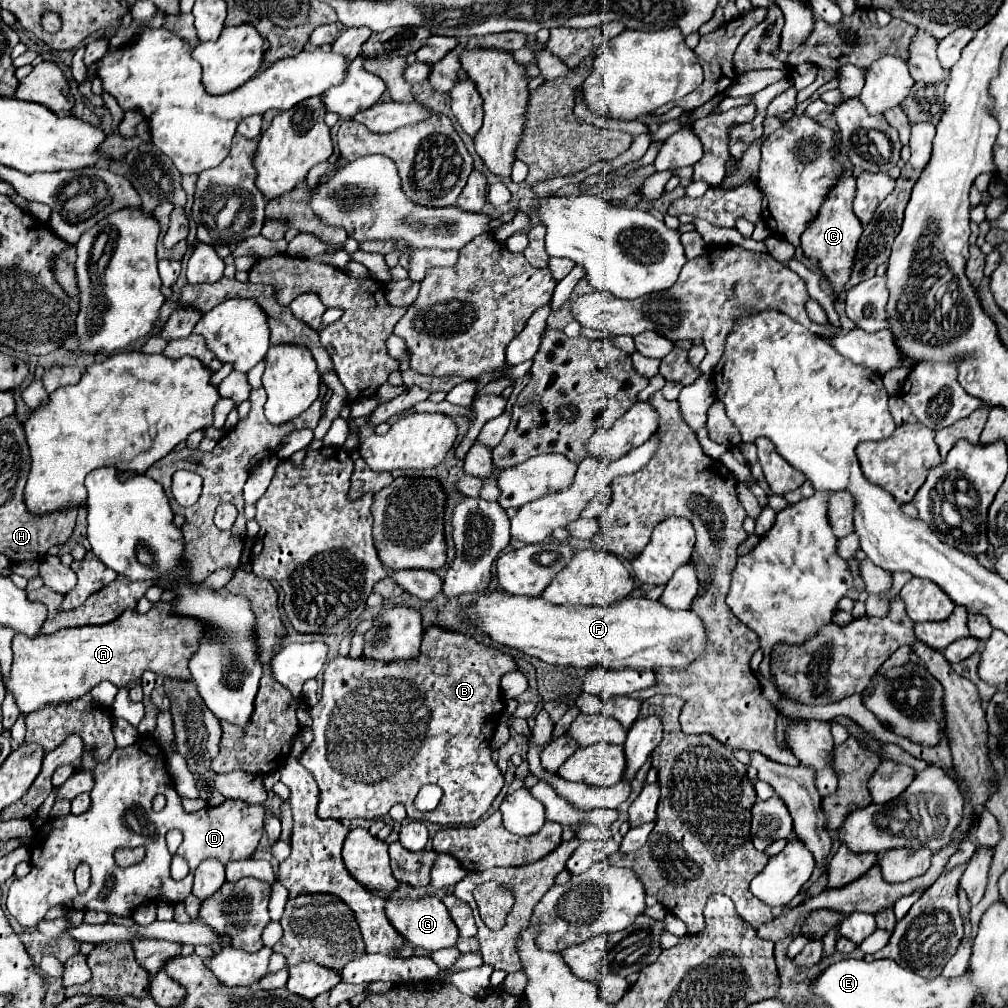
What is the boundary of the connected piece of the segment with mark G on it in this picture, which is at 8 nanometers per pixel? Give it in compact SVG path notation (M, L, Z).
M426 895L418 899L394 899L388 897L384 903L384 911L388 921L402 933L406 941L410 941L416 947L424 947L428 951L438 951L444 947L452 947L458 939L458 929L454 927L454 921L450 919L444 903L438 895Z

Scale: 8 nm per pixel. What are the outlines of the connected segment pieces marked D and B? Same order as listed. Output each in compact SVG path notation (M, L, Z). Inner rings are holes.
M140 735L136 743L114 749L106 763L96 761L92 749L84 749L82 767L94 777L90 809L76 817L46 821L36 831L30 847L32 871L10 885L6 907L22 927L36 927L52 905L132 915L138 905L154 901L156 895L164 895L170 903L184 901L192 891L194 871L202 861L218 859L222 865L230 861L246 861L258 847L262 837L262 807L240 799L226 799L222 805L208 805L200 813L186 813L178 793L174 791L172 777L166 771L166 755L152 735ZM158 793L166 797L166 807L160 813L154 813L152 799ZM170 829L178 829L184 835L176 855L188 861L190 873L182 881L174 881L170 877L170 863L174 857L166 847L166 833ZM116 847L146 847L146 857L138 865L122 869L116 867L112 857ZM80 861L88 863L92 873L92 883L82 895L76 891L74 883L74 869ZM108 877L114 877L114 885L110 887ZM104 889L110 893L100 897Z
M430 625L424 631L422 637L422 645L420 645L420 655L410 659L410 661L390 661L390 663L382 663L382 659L366 659L362 657L342 657L336 655L334 661L330 661L324 669L324 687L322 687L322 697L318 701L316 707L310 709L312 715L312 731L314 731L314 741L312 745L302 753L300 763L314 775L318 787L320 787L320 803L318 803L318 815L322 819L354 819L354 817L362 817L362 819L376 819L376 817L384 817L388 815L390 807L394 803L404 803L408 817L410 819L418 819L418 821L430 821L430 823L438 823L438 825L468 825L478 821L494 803L494 799L498 797L502 785L504 785L504 775L500 773L500 769L492 763L492 749L490 749L490 741L494 737L494 731L498 727L498 719L504 711L504 701L502 701L502 693L500 693L500 679L510 673L510 671L518 671L516 659L510 653L502 653L494 647L486 647L484 643L480 643L476 637L468 635L468 633L460 633L460 631L452 631L440 625ZM434 783L442 789L442 799L438 803L438 807L430 813L422 813L414 807L414 797L420 791L420 787Z

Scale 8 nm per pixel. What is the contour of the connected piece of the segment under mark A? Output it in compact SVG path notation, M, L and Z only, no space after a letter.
M156 601L144 615L136 609L126 609L112 623L60 629L50 635L40 635L38 639L16 633L12 639L14 663L6 687L14 693L18 709L26 715L46 703L78 699L100 681L112 681L116 687L126 687L128 683L138 681L144 671L190 681L188 661L212 629L202 619L174 615L170 609L172 605L174 601Z

